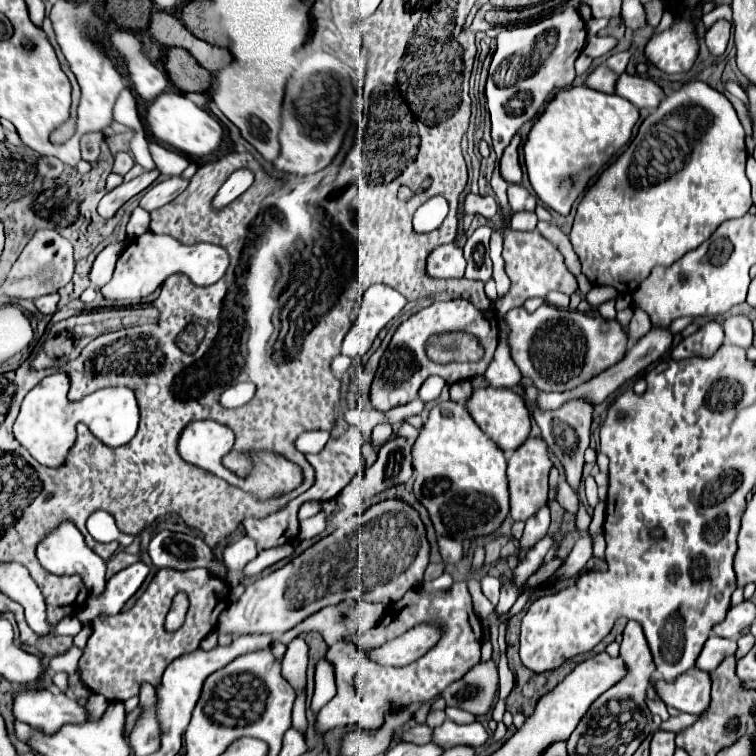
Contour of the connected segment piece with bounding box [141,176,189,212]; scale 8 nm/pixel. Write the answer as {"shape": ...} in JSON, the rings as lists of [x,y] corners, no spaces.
{"shape":[[[175,176],[175,178],[167,178],[167,180],[151,186],[145,192],[145,196],[141,198],[141,208],[147,210],[147,212],[153,212],[153,210],[165,206],[173,198],[177,198],[187,188],[187,184],[189,184],[189,180],[183,180],[181,176]]]}

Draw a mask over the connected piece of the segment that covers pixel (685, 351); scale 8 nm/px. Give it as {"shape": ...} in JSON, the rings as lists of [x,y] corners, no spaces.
{"shape":[[[707,322],[703,328],[699,328],[699,332],[695,332],[693,336],[687,336],[683,342],[679,342],[671,350],[671,356],[675,360],[683,360],[683,358],[691,358],[691,356],[709,358],[723,346],[723,340],[725,340],[725,334],[723,334],[721,324]]]}

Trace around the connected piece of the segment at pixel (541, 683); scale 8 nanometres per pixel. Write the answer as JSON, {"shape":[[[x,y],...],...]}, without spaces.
{"shape":[[[515,652],[509,656],[509,666],[515,670],[515,688],[507,698],[507,710],[511,714],[523,712],[525,716],[531,716],[531,712],[535,712],[535,704],[539,696],[547,694],[545,684],[547,684],[549,674],[535,674],[527,670]]]}

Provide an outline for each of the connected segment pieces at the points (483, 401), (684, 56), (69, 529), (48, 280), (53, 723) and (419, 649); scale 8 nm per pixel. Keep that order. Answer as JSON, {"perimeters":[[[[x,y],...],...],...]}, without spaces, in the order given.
{"perimeters":[[[[477,388],[473,392],[473,396],[467,402],[467,408],[473,416],[473,420],[481,426],[481,430],[485,434],[489,434],[489,438],[505,452],[513,452],[515,448],[519,448],[531,432],[531,418],[529,418],[529,410],[523,402],[523,398],[509,390],[509,388]]],[[[681,18],[675,20],[671,30],[653,36],[645,48],[649,62],[667,74],[687,72],[697,58],[697,52],[699,44],[693,26]]],[[[61,522],[37,548],[37,558],[45,570],[51,574],[66,575],[79,574],[85,588],[91,594],[101,594],[106,584],[106,562],[99,560],[99,556],[85,544],[81,532],[71,522]]],[[[39,230],[35,232],[35,236],[29,240],[29,244],[23,248],[21,256],[13,264],[7,280],[3,282],[3,294],[9,298],[27,298],[27,300],[53,294],[71,282],[73,268],[75,268],[75,260],[73,260],[71,242],[59,236],[59,232],[55,230]]],[[[23,690],[15,694],[13,714],[17,720],[29,724],[33,730],[57,732],[63,724],[87,722],[87,708],[77,700],[71,700],[67,694],[57,690]]],[[[421,624],[411,628],[403,636],[395,638],[393,642],[387,642],[381,648],[373,650],[371,658],[377,664],[385,666],[407,666],[413,660],[421,658],[431,646],[435,646],[439,636],[441,636],[439,628],[431,624]]]]}

